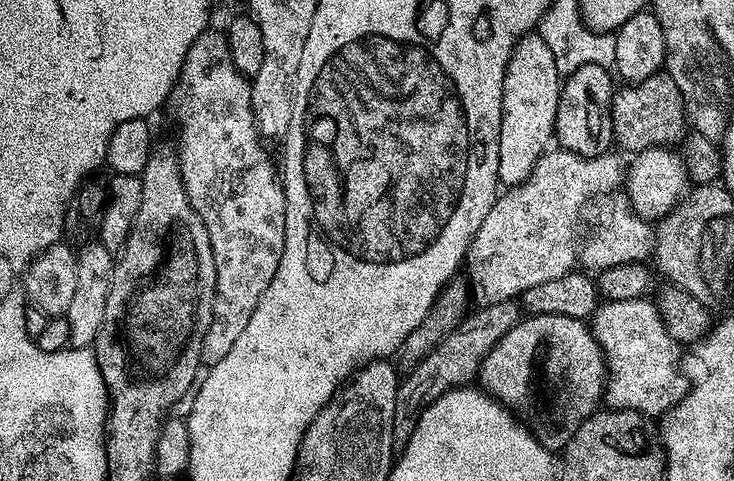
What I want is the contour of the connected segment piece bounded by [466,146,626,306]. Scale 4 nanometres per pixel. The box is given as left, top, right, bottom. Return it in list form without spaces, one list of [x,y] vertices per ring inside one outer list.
[[[550,146],[538,158],[538,162],[532,168],[532,173],[521,183],[509,187],[507,190],[501,191],[496,197],[494,206],[490,206],[490,214],[486,214],[486,219],[483,220],[482,226],[478,226],[478,234],[474,234],[471,246],[468,247],[466,257],[466,272],[468,268],[468,280],[472,283],[472,296],[477,301],[477,305],[497,304],[498,302],[506,302],[507,300],[516,300],[523,297],[526,290],[530,290],[534,286],[542,286],[542,282],[554,282],[554,278],[562,278],[573,271],[578,264],[578,240],[576,244],[576,223],[580,220],[580,211],[584,208],[584,203],[588,200],[588,195],[591,192],[597,192],[598,195],[604,196],[607,192],[612,192],[616,187],[618,189],[625,183],[626,164],[615,156],[615,151],[610,150],[601,156],[594,158],[586,158],[574,154],[570,150],[566,150],[559,146]]]

